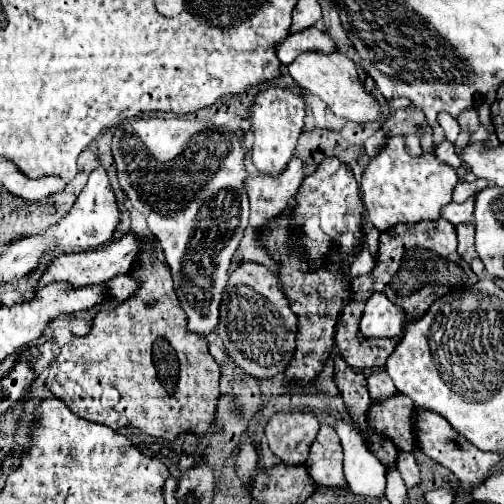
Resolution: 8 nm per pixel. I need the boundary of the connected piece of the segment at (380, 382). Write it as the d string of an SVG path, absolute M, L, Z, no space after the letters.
M380 369L368 371L368 391L370 391L372 401L384 401L388 397L398 395L398 389L392 383L392 379L388 377L388 373L380 371Z

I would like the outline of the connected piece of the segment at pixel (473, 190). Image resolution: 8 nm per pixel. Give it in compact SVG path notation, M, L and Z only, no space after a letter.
M476 179L474 183L458 181L458 185L454 187L454 201L456 203L464 203L470 195L476 195L478 191L482 191L486 187L488 187L488 181L480 181L480 179Z

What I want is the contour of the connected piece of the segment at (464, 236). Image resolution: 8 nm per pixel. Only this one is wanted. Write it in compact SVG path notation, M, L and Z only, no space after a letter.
M460 223L456 225L456 233L458 233L458 253L460 257L472 267L472 271L482 277L484 275L484 265L474 249L474 225L472 223Z

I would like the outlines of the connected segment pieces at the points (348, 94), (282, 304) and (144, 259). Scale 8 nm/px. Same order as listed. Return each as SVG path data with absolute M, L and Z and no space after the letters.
M308 51L308 53L298 55L296 61L288 67L288 71L298 87L318 95L324 103L328 103L328 107L338 117L344 117L344 119L356 121L356 123L368 123L368 121L376 119L378 105L376 105L374 97L364 91L362 81L358 79L356 65L346 55L342 55L342 53L328 53L326 55L326 53Z
M234 263L220 303L220 323L216 327L216 335L220 337L236 371L258 381L284 373L296 347L296 323L296 315L290 311L288 299L282 293L276 275L266 265Z
M140 239L138 265L134 265L128 273L140 283L138 291L118 307L98 311L92 319L92 329L88 335L72 335L70 343L66 343L50 363L46 387L78 417L104 423L110 429L136 427L158 439L176 439L184 431L204 435L216 417L220 367L208 353L206 339L188 331L186 315L174 293L168 265L158 259L156 245L156 239Z

